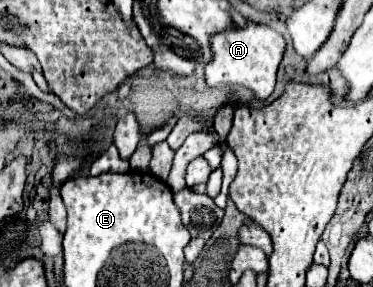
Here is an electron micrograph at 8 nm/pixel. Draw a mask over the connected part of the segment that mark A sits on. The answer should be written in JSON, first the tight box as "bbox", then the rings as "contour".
{"bbox":[206,20,286,100],"contour":[[[252,20],[244,22],[246,26],[238,26],[234,30],[226,30],[220,34],[214,34],[210,38],[210,48],[212,48],[212,62],[206,64],[206,84],[216,88],[216,86],[246,86],[250,88],[258,98],[266,100],[272,96],[274,86],[276,86],[276,72],[282,62],[284,50],[286,50],[286,40],[282,34],[268,26],[260,26]]]}

